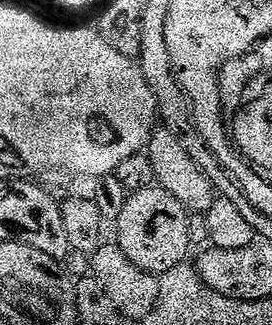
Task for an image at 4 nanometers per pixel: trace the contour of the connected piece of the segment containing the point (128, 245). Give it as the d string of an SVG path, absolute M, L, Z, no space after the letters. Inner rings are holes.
M154 185L142 191L132 192L127 205L123 205L123 213L115 220L115 227L117 227L115 242L118 247L123 249L123 253L127 253L127 257L131 257L131 261L135 261L135 265L139 265L139 269L160 277L166 271L175 269L190 258L188 256L191 251L190 216L190 212L186 211L183 205L179 205L179 201L175 201L175 197L171 197L171 193L167 193L162 187Z

